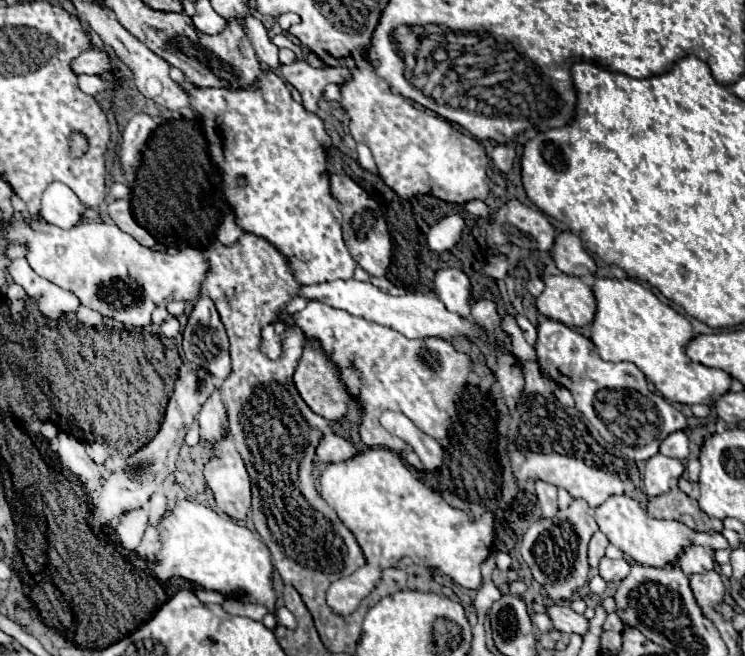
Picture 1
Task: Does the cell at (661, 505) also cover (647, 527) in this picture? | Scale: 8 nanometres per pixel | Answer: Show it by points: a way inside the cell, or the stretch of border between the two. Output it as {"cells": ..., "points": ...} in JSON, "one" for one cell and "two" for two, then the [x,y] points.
{"cells":"two","points":[[645,506],[652,518],[683,522],[688,528],[695,531],[710,533]]}

